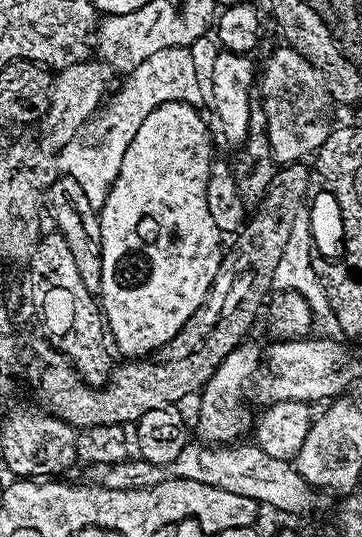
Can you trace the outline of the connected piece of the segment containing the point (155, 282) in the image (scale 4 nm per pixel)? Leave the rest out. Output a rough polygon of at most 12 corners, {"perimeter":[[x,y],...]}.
{"perimeter":[[181,100],[99,210],[125,358],[171,342],[221,269],[209,128]]}

